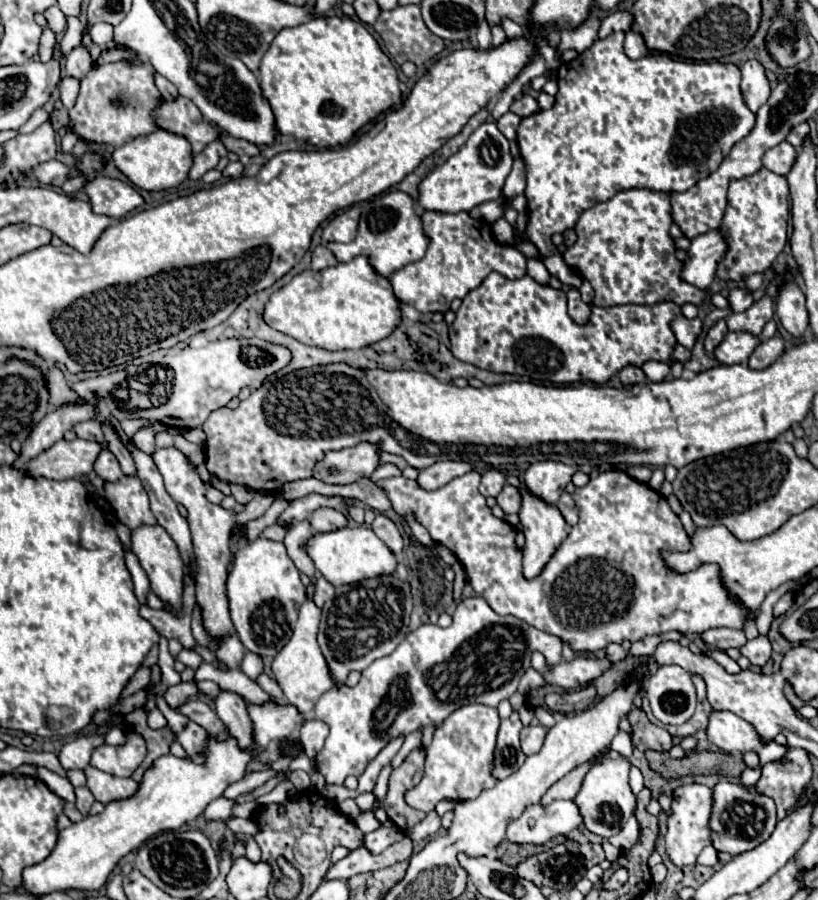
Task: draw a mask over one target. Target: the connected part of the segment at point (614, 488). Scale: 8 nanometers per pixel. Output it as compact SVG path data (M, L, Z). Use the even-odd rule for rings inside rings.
M471 470L469 474L451 480L445 488L431 492L419 488L417 480L409 480L405 476L379 480L377 486L387 494L397 514L415 516L415 520L427 528L435 544L447 546L457 556L467 572L471 588L479 592L479 596L483 596L497 614L511 614L539 630L555 634L577 652L597 652L609 642L635 642L669 630L677 630L681 634L701 634L721 626L743 628L745 608L735 602L719 582L719 566L703 564L687 574L673 574L665 568L659 550L689 550L689 536L665 498L653 488L629 478L625 472L609 470L591 478L587 486L575 488L573 500L579 510L579 522L571 526L567 540L557 548L547 568L543 568L543 572L533 580L523 578L521 554L515 548L515 528L493 516L491 508L485 504L485 496L479 492L479 480L481 474Z

